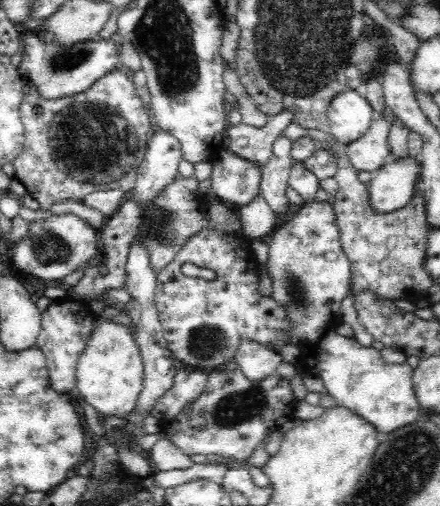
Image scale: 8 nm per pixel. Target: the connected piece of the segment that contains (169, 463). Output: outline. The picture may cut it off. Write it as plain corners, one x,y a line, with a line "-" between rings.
159,437
155,446
147,456
154,471
166,472
169,470
185,470
191,468
195,463
189,459
177,445
169,441
168,437

